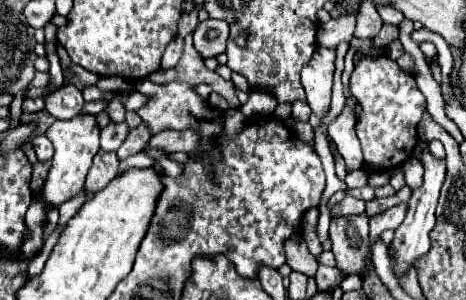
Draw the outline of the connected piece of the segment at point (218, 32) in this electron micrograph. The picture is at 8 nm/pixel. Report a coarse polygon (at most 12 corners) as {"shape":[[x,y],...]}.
{"shape":[[204,20],[194,30],[194,48],[204,56],[226,50],[226,20]]}

